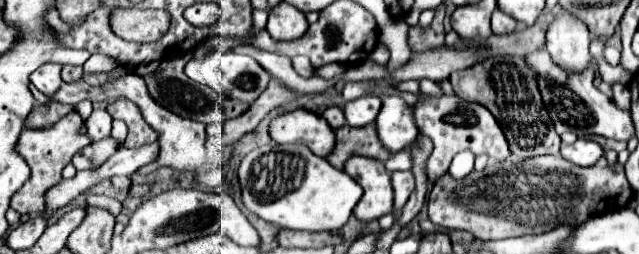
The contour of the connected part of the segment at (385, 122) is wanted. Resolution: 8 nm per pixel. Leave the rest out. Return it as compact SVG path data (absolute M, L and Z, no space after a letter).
M398 94L382 98L382 110L376 118L376 128L380 142L390 152L404 150L418 136L412 106Z

